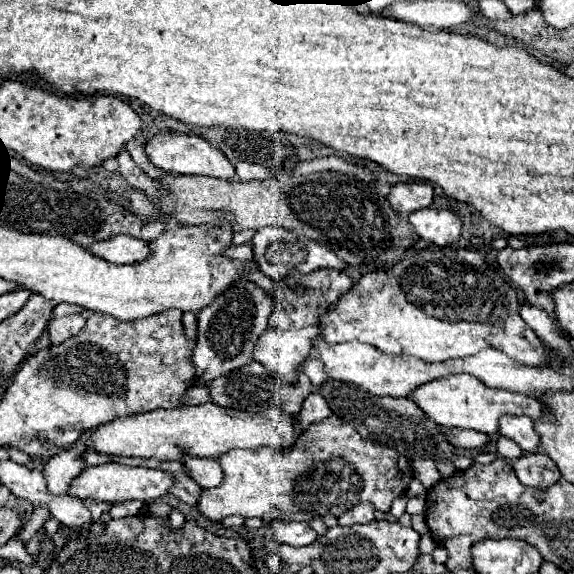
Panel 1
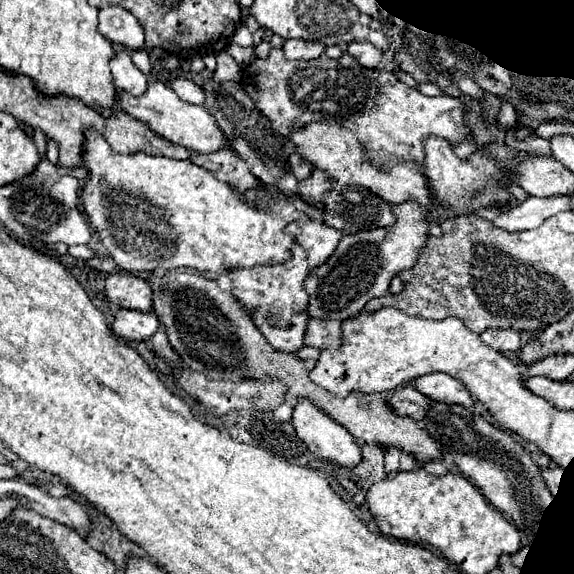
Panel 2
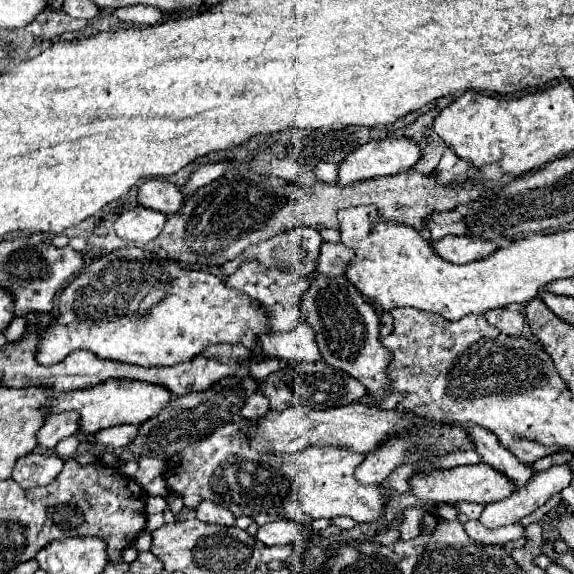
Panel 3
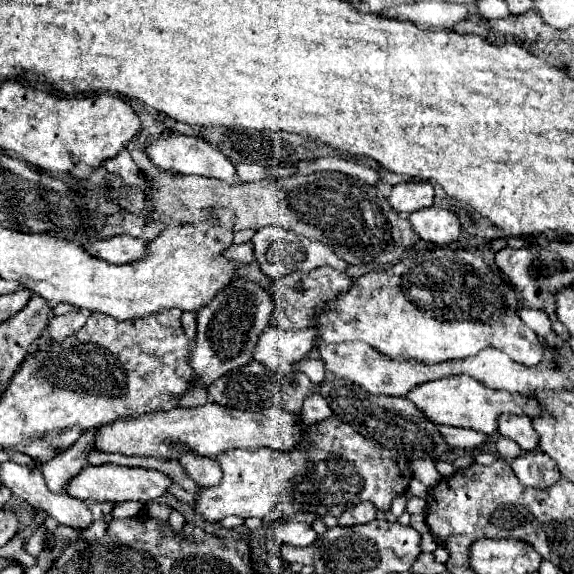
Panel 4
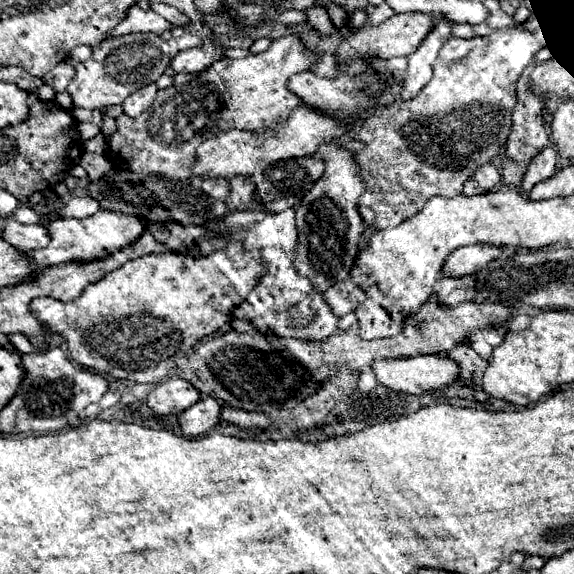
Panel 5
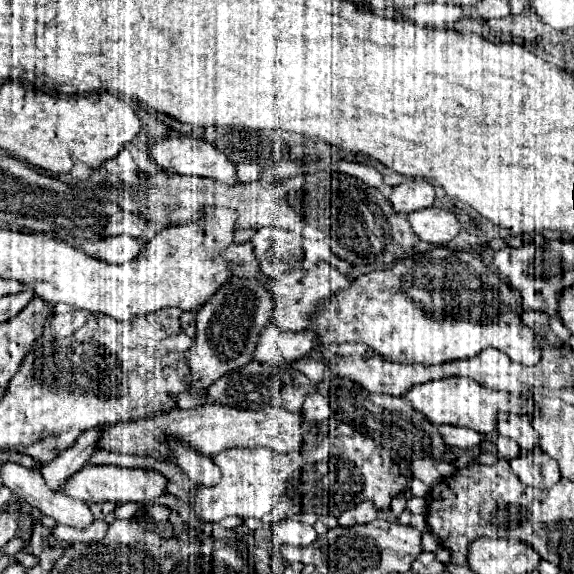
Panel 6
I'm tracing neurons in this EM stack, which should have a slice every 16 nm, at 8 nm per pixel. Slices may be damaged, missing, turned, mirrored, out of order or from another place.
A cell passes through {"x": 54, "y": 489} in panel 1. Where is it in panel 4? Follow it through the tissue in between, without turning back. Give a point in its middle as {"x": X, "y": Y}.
{"x": 72, "y": 461}

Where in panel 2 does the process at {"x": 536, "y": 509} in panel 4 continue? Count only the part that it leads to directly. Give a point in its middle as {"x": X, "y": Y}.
{"x": 184, "y": 19}

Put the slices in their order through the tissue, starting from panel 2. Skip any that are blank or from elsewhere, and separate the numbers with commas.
2, 5, 3, 6, 4, 1

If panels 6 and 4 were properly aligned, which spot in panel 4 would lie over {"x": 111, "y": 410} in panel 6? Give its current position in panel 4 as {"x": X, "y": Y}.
{"x": 111, "y": 410}

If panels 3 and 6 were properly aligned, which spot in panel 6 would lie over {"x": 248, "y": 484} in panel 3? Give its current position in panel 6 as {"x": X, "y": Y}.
{"x": 325, "y": 484}

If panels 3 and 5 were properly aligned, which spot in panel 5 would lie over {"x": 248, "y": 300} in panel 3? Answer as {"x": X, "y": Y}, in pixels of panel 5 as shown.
{"x": 247, "y": 288}

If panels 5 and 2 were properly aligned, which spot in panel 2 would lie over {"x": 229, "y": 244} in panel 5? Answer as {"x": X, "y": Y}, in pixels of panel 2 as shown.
{"x": 273, "y": 216}

